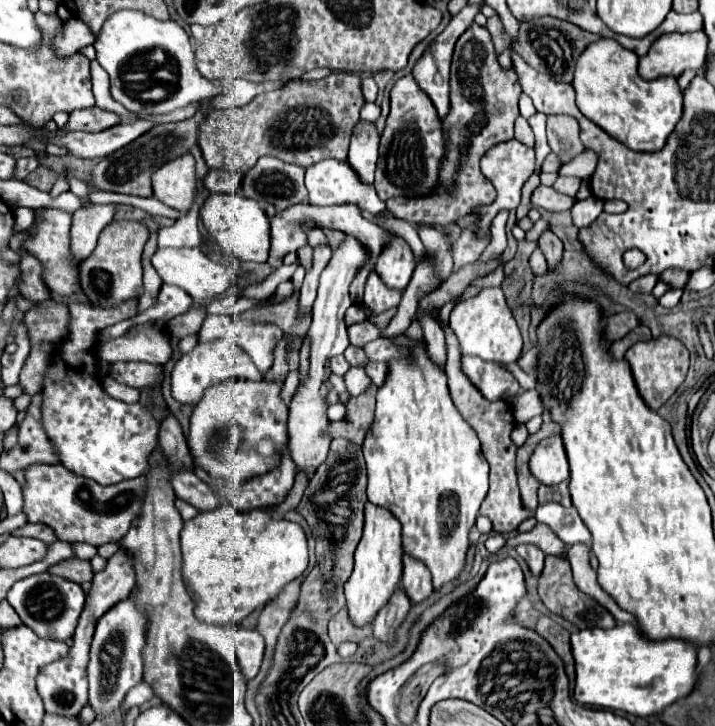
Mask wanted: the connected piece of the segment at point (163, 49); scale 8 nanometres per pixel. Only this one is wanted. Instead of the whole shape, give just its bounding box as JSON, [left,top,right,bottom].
[94,9,232,115]

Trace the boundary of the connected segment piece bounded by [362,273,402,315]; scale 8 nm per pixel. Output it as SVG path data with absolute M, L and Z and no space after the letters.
M372 273L368 283L366 283L362 305L366 305L366 309L372 315L378 315L390 307L398 307L400 295L402 293L398 293L398 291L386 291L386 287L382 287L382 281L378 279L378 275Z

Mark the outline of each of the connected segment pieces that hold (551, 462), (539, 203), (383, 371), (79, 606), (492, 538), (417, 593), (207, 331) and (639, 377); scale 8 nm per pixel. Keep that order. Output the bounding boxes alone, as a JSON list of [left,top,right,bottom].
[[530,435,570,485],[532,187,576,211],[366,361,388,387],[8,573,86,641],[486,533,506,553],[402,555,432,605],[200,315,226,341],[624,335,690,411]]

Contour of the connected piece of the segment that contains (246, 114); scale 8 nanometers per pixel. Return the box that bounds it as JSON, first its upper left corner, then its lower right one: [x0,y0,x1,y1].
[198,71,364,175]

